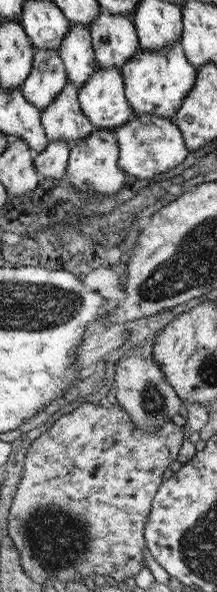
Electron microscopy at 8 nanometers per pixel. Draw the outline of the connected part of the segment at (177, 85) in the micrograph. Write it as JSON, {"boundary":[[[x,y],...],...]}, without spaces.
{"boundary":[[[174,41],[158,51],[142,51],[138,49],[136,55],[120,67],[124,77],[124,93],[132,107],[134,115],[156,115],[156,117],[174,117],[184,99],[190,95],[192,87],[196,85],[198,71],[188,63],[182,43]]]}

